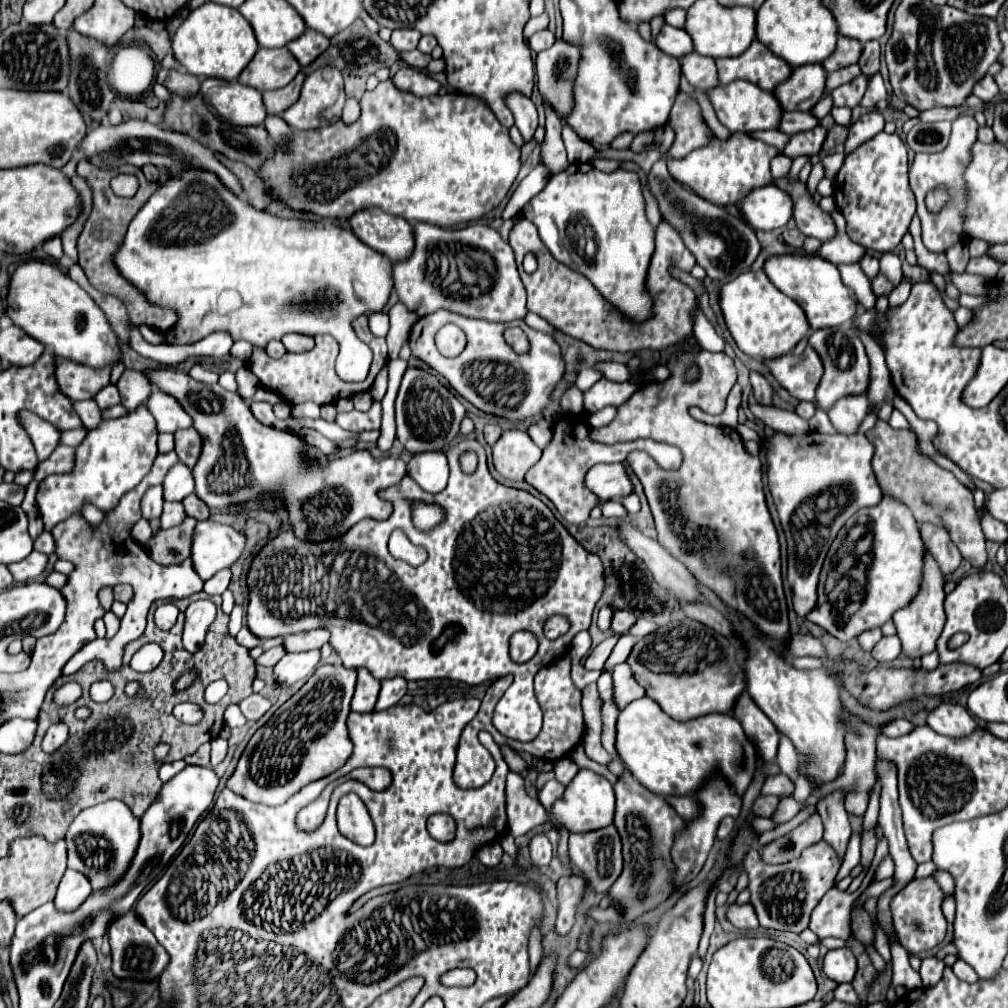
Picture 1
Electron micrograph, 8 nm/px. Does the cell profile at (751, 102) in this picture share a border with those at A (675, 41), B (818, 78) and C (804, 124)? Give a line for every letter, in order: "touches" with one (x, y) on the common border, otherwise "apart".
A: apart
B: touches (777, 101)
C: touches (780, 119)

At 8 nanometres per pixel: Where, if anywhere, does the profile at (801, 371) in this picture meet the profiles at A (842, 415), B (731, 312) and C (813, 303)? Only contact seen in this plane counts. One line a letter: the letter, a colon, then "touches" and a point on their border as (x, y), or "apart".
A: apart
B: touches (777, 357)
C: apart

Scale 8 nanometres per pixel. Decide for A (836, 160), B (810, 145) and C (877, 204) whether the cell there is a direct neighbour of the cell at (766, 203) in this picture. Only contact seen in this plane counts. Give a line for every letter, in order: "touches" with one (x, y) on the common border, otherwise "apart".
A: apart
B: apart
C: apart

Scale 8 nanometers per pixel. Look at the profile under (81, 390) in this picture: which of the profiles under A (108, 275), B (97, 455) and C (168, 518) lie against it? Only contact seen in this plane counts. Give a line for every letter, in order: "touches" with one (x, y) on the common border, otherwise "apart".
A: apart
B: apart
C: apart

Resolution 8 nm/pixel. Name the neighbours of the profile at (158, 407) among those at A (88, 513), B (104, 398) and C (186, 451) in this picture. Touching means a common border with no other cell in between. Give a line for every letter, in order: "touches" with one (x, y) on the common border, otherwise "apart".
A: apart
B: apart
C: touches (183, 428)

